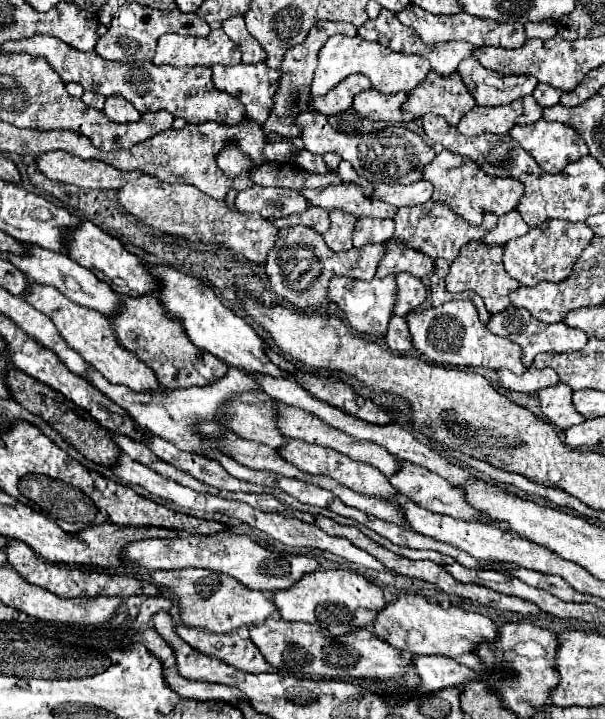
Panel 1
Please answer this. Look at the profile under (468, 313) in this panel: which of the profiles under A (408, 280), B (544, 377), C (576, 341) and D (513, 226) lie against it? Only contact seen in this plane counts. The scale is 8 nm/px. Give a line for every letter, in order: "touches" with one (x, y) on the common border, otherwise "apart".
A: touches (414, 309)
B: touches (512, 371)
C: touches (508, 340)
D: apart

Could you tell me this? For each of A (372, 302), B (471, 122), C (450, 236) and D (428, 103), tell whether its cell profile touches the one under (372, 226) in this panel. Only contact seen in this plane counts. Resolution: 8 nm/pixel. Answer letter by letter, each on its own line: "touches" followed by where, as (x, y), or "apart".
A: apart
B: apart
C: touches (394, 227)
D: apart

